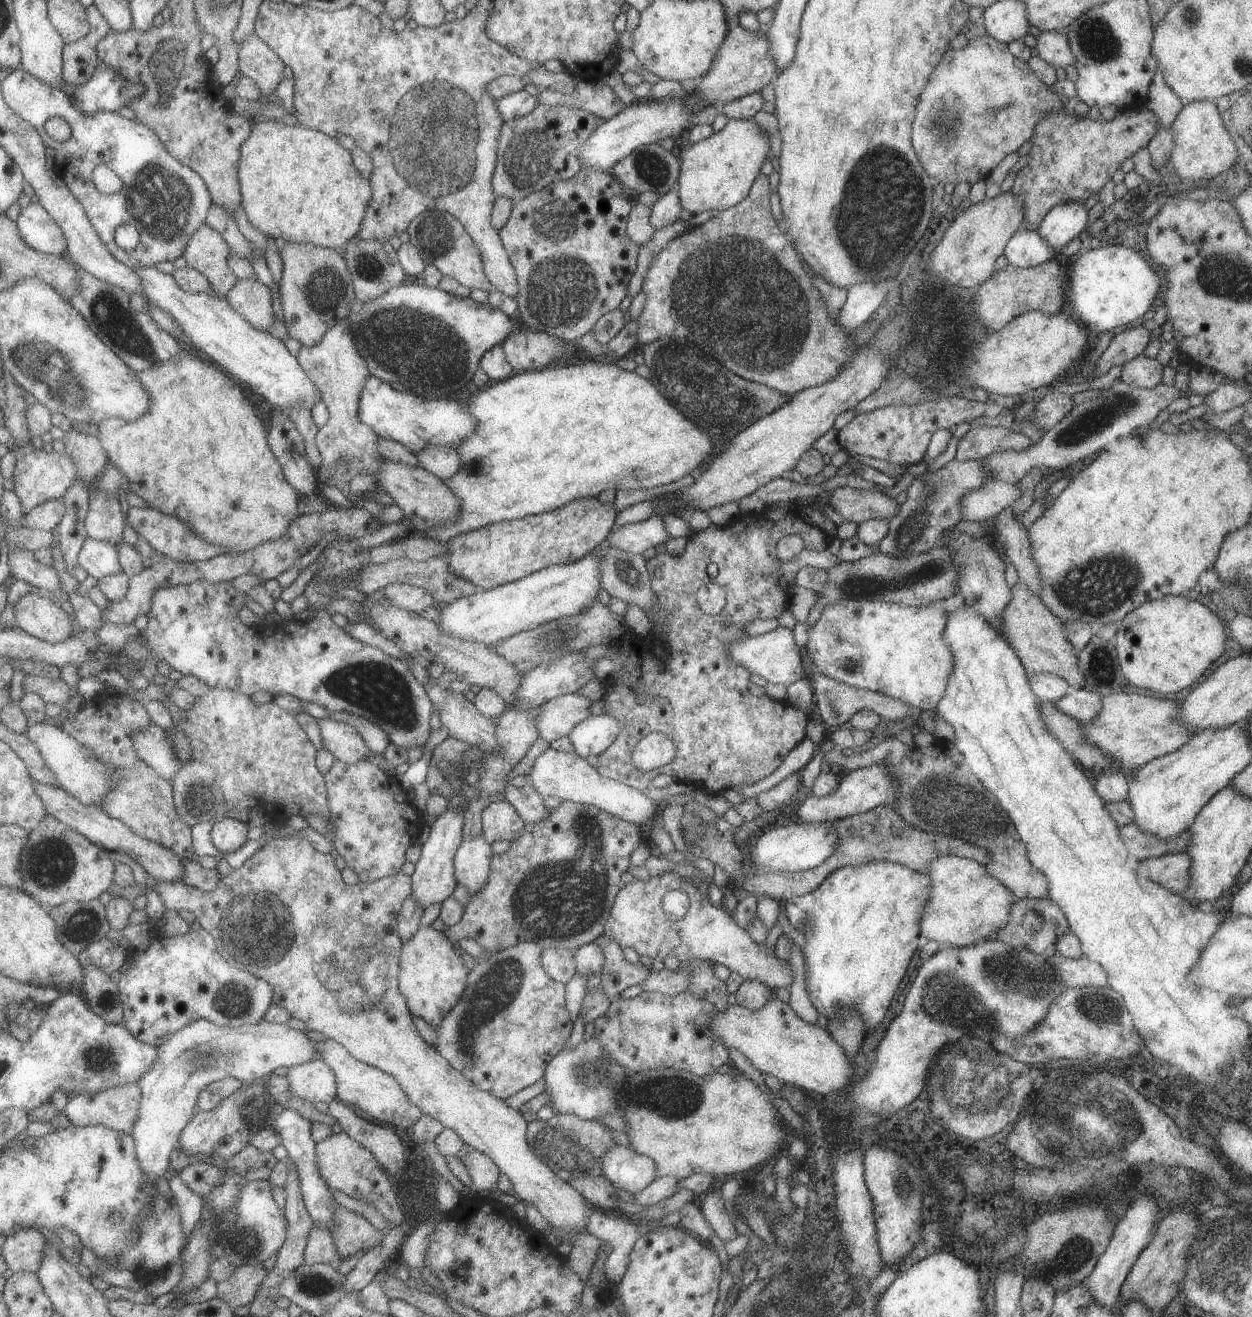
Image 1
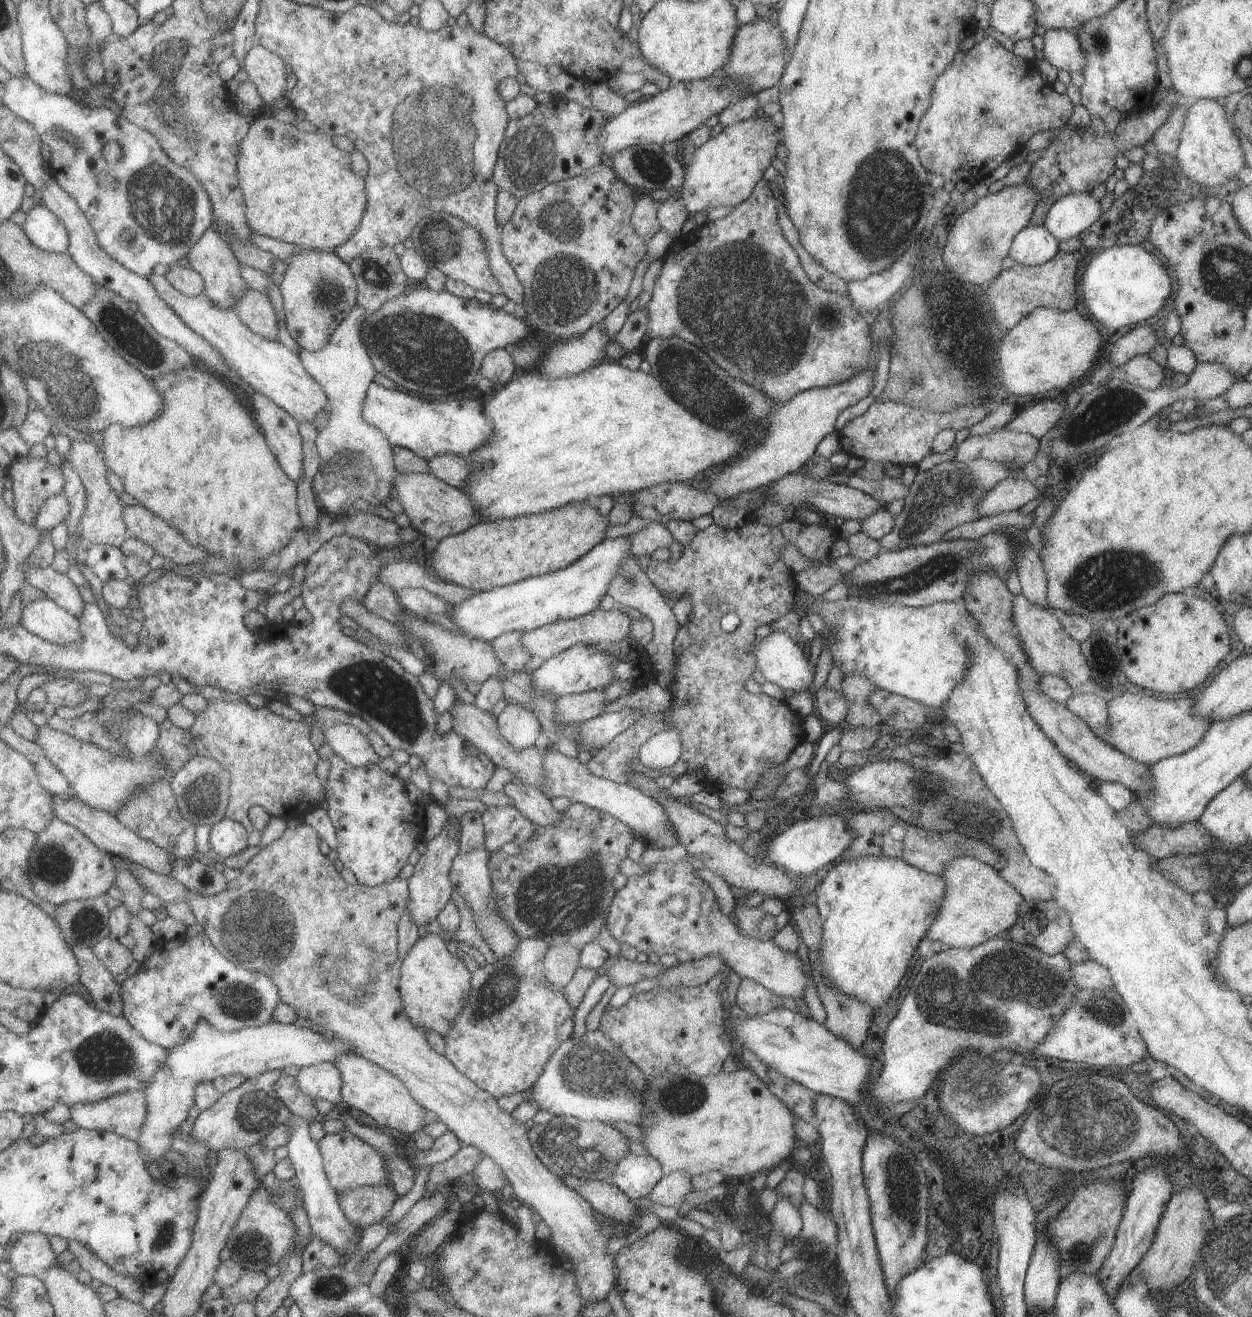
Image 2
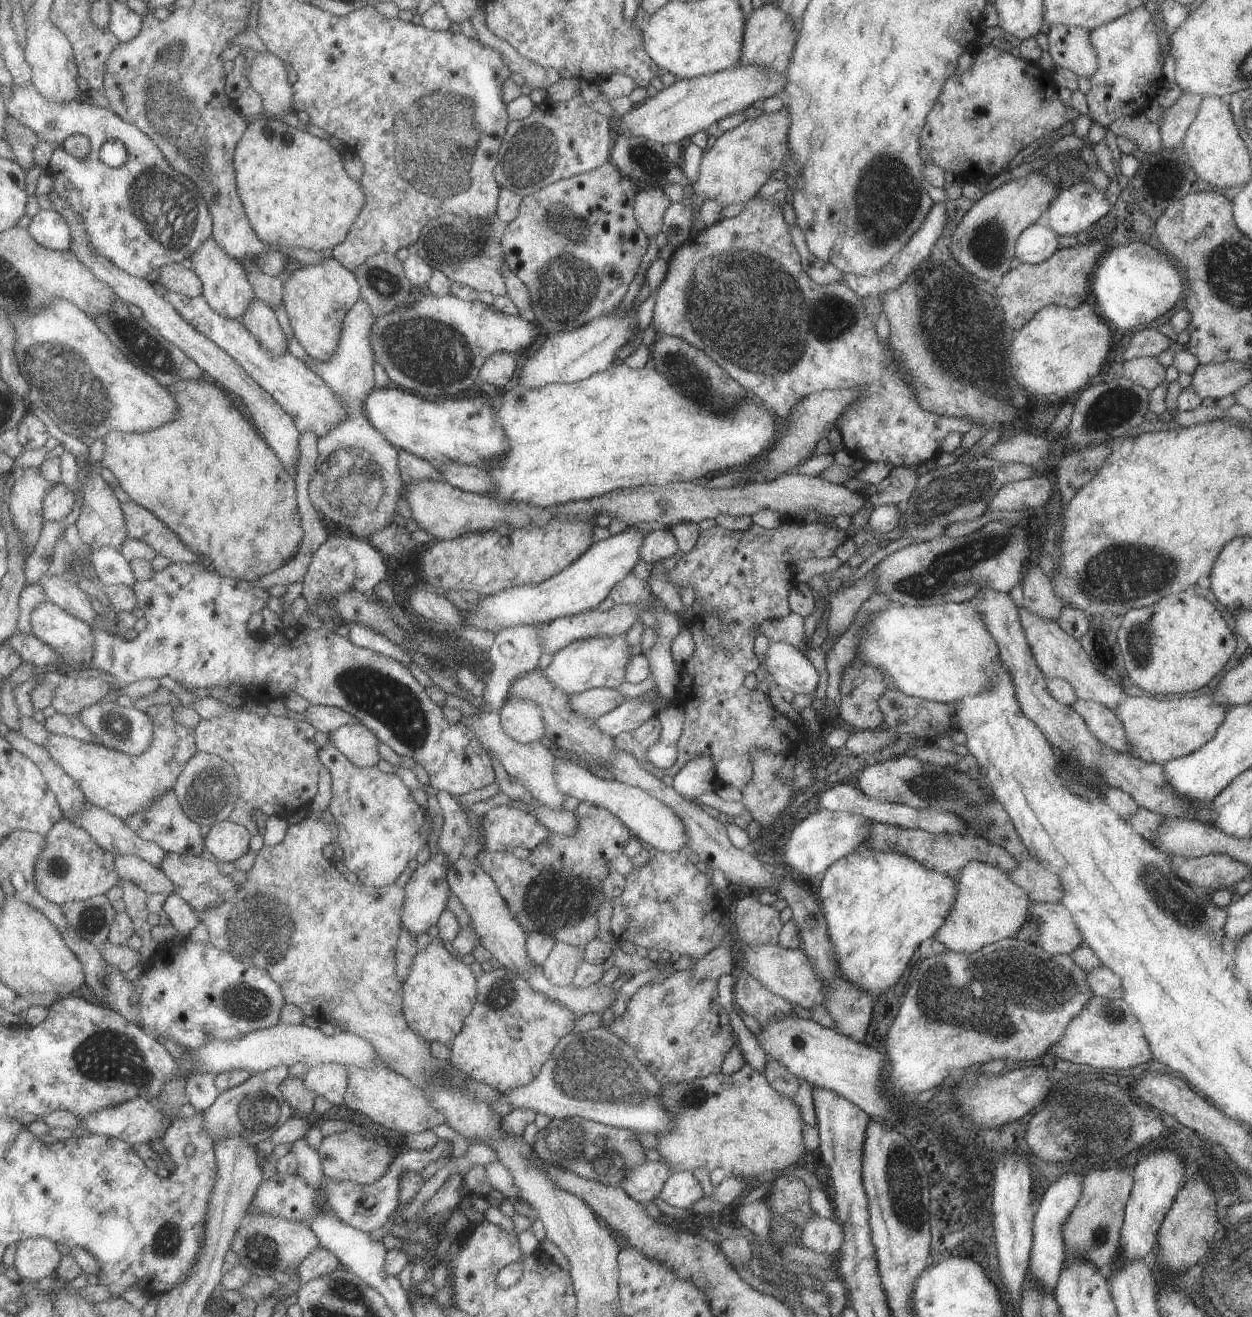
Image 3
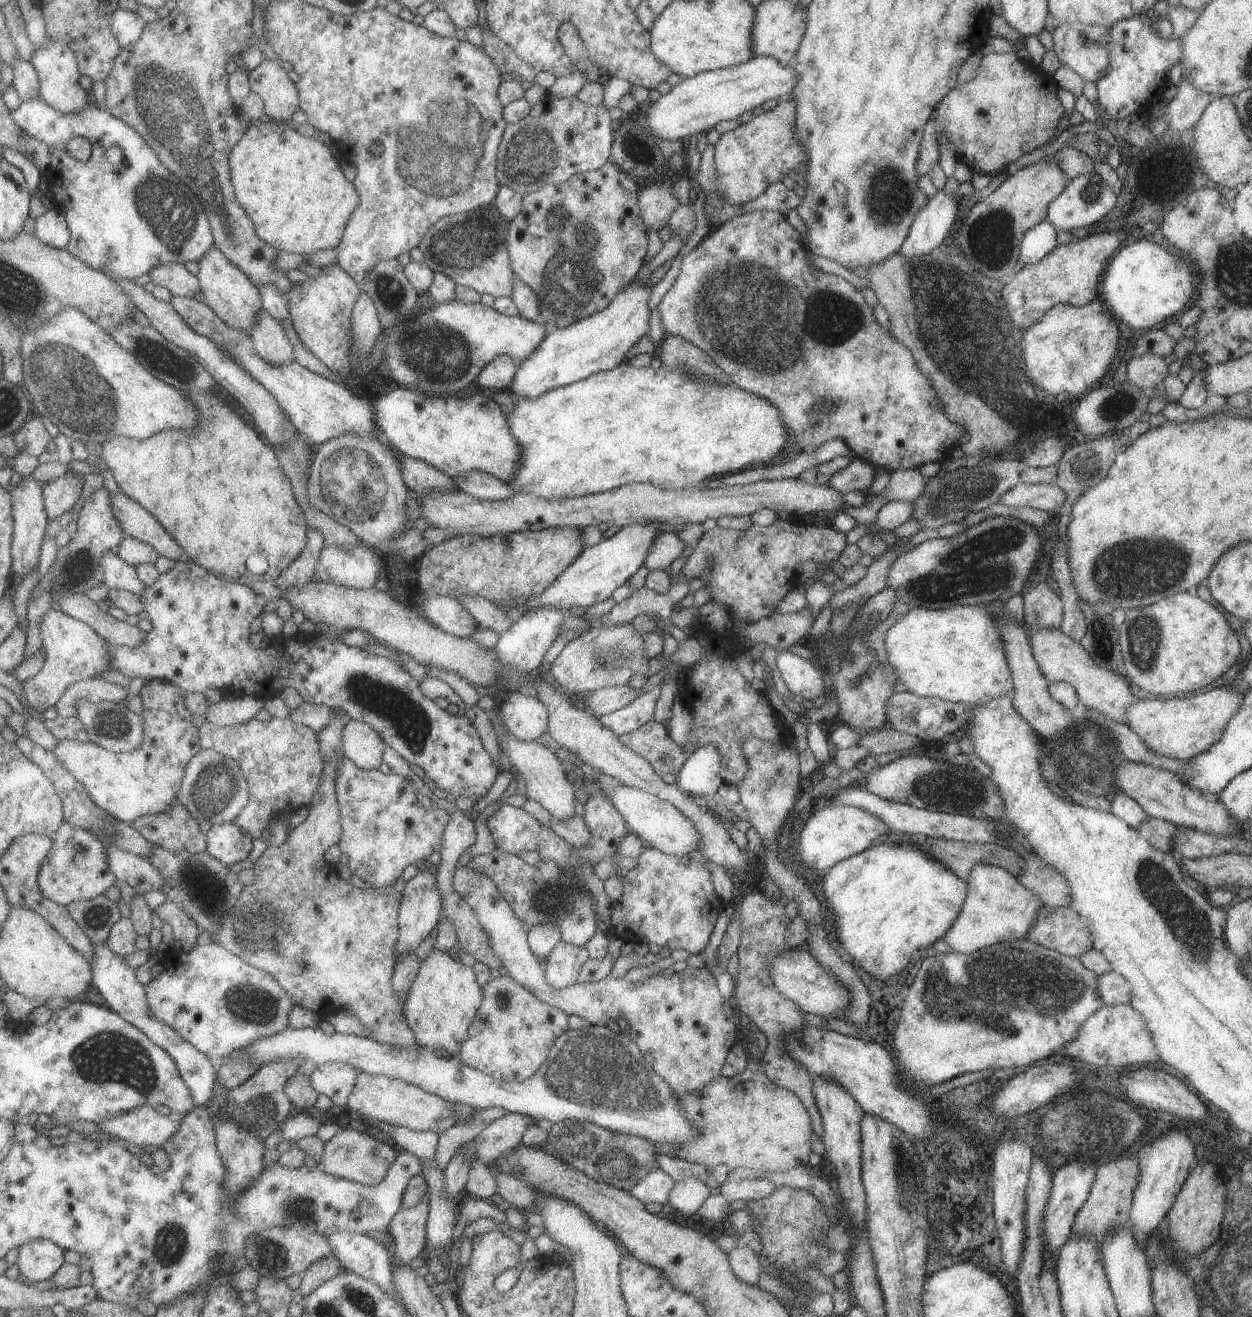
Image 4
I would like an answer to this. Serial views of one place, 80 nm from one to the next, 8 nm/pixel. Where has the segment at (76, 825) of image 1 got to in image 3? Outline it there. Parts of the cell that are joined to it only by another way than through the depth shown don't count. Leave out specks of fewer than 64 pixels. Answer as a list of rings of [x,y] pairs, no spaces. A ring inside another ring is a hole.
[[[89,803],[78,818],[72,818],[72,822],[88,830],[102,848],[116,856],[138,856],[156,868],[160,868],[166,856],[156,842],[143,840],[121,817],[94,804]]]

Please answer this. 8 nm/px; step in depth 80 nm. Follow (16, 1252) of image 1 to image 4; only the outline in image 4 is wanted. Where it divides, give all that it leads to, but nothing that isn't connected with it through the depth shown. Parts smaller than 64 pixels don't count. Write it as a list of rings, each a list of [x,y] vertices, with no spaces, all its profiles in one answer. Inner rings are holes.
[[[51,1239],[32,1240],[21,1248],[19,1268],[23,1277],[31,1282],[53,1281],[66,1264],[66,1252]]]

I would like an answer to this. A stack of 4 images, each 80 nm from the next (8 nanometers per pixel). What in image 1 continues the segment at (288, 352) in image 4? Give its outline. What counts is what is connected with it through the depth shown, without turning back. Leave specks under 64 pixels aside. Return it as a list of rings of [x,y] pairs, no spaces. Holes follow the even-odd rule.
[[[258,277],[240,278],[226,300],[256,330],[266,331],[274,324],[271,290]]]

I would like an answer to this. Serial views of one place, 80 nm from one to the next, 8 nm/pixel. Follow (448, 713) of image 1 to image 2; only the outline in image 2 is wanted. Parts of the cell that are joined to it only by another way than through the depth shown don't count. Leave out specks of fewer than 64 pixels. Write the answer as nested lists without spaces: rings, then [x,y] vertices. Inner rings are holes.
[[[457,698],[454,705],[449,709],[452,715],[452,731],[460,734],[467,743],[474,744],[487,758],[493,762],[495,767],[502,766],[506,770],[512,772],[514,777],[520,778],[523,784],[536,786],[536,788],[544,788],[544,768],[542,768],[543,752],[538,750],[536,746],[524,748],[524,750],[514,750],[512,744],[508,744],[508,740],[504,740],[498,732],[496,717],[480,710],[474,704],[466,704],[460,698]]]

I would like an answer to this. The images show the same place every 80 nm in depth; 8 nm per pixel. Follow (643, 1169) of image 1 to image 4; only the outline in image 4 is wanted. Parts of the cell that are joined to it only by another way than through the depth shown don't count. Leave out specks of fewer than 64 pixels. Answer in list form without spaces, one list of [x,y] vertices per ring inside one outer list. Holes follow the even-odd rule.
[[[652,1168],[652,1172],[648,1172],[636,1186],[632,1186],[629,1194],[644,1204],[653,1202],[663,1205],[668,1202],[674,1182],[664,1169]]]

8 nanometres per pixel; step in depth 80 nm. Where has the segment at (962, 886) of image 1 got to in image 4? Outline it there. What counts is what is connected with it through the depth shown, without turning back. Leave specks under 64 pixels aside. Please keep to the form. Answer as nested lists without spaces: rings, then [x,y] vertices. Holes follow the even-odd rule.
[[[974,865],[966,882],[968,892],[962,910],[942,936],[954,953],[967,955],[996,943],[1026,939],[1037,923],[1040,909],[1046,906],[1035,892],[1019,881],[1019,877],[996,865]]]

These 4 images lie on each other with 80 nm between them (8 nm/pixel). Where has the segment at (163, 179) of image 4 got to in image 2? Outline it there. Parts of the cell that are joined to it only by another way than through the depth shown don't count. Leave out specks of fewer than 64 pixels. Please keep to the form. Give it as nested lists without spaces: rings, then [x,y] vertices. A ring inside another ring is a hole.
[[[27,73],[23,76],[13,76],[6,84],[3,102],[18,114],[22,119],[32,122],[40,134],[43,142],[53,149],[53,158],[49,165],[55,176],[64,179],[64,188],[80,202],[88,218],[96,228],[96,234],[100,243],[114,256],[120,260],[132,272],[138,276],[148,277],[158,264],[170,266],[178,264],[178,260],[187,257],[192,251],[194,244],[201,240],[202,234],[213,227],[212,204],[210,196],[204,190],[198,176],[194,176],[189,169],[178,165],[168,153],[162,149],[161,142],[148,129],[140,128],[132,120],[123,115],[118,116],[112,108],[92,108],[85,102],[76,102],[72,96],[48,92],[42,88],[32,76]],[[60,130],[76,137],[76,143],[60,138]],[[108,142],[118,142],[124,146],[126,156],[118,164],[110,164],[104,156],[104,148]],[[106,170],[114,174],[120,182],[118,188],[102,186],[100,172]],[[126,230],[136,232],[134,242],[124,242],[122,236]]]

